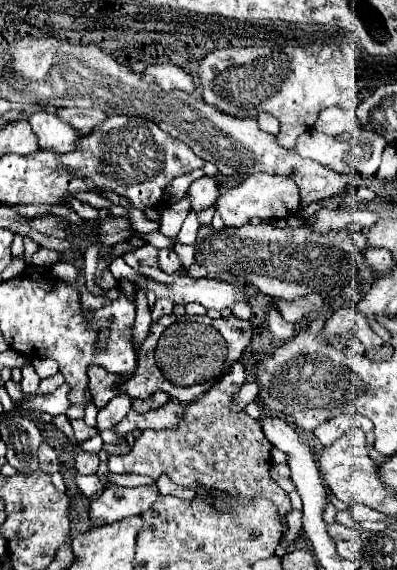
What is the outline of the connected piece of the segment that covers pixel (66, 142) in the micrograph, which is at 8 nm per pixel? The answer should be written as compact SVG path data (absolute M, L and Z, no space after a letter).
M37 112L33 114L29 120L31 130L37 134L39 138L39 148L41 150L51 150L55 154L65 154L71 152L73 148L77 148L79 144L79 134L77 130L63 122L55 112Z

